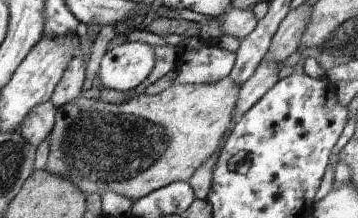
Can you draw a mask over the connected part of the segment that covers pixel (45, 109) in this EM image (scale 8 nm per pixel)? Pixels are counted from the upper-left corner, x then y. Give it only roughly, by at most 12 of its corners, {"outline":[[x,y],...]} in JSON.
{"outline":[[41,102],[19,126],[38,147],[53,130],[55,104]]}

